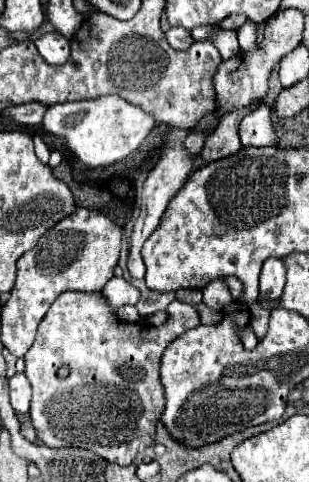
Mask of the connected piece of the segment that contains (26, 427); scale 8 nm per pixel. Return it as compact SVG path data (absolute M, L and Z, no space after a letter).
M18 413L16 417L18 417L18 421L20 421L20 431L22 431L22 435L24 435L28 441L36 441L36 431L32 429L32 423L30 423L30 415L28 415L28 413L26 413L26 415Z

